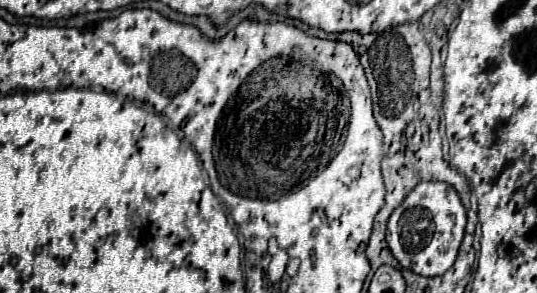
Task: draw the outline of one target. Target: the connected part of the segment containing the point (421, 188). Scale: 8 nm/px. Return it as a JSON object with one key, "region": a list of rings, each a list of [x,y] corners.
{"region":[[[418,182],[390,214],[386,242],[402,268],[422,276],[440,276],[456,260],[466,226],[466,210],[458,192],[446,182]]]}

